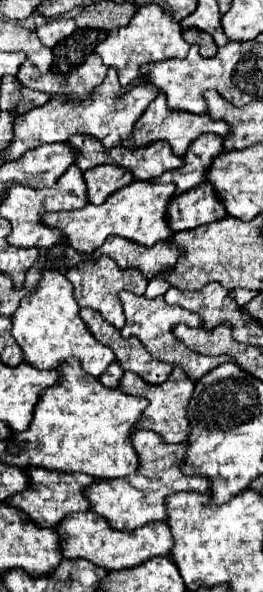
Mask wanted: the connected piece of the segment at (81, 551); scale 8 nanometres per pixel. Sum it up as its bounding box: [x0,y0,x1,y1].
[58,511,174,571]

